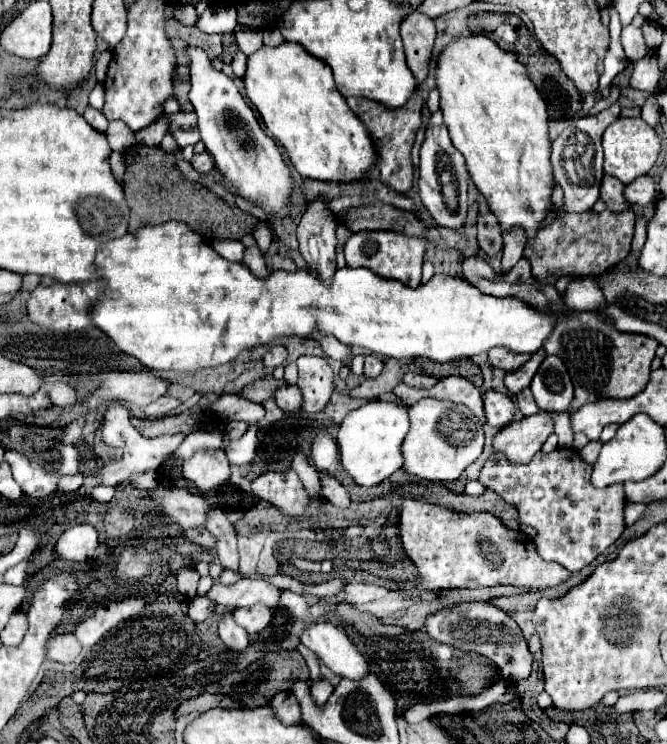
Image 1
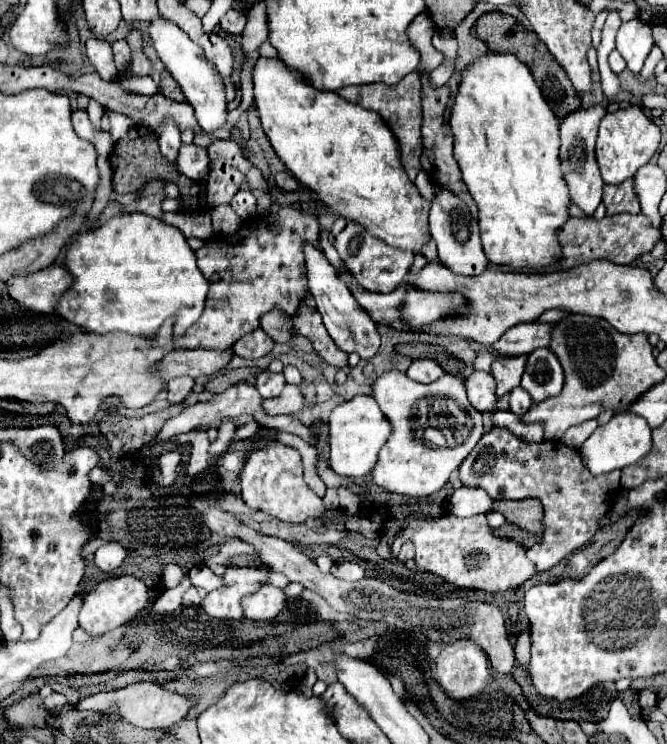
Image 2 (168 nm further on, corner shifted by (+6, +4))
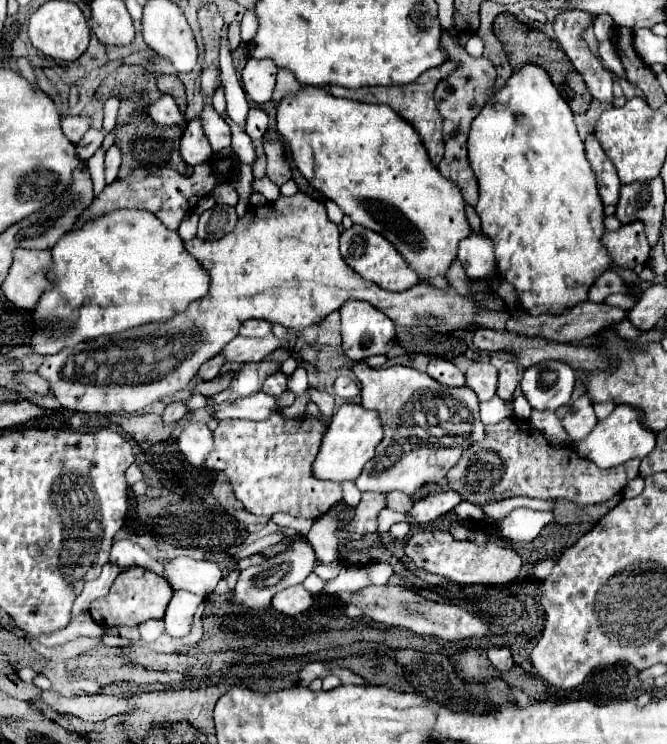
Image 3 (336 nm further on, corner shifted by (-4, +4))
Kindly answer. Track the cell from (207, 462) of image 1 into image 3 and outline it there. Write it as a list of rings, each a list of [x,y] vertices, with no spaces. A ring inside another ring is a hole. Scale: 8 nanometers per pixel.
[[[188,422],[178,436],[178,448],[192,466],[202,466],[204,458],[212,450],[212,432],[206,424]]]

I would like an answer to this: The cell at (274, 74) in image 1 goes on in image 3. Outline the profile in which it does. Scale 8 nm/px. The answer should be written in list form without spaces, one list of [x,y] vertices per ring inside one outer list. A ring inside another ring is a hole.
[[[304,86],[298,94],[290,94],[280,102],[278,132],[302,176],[324,198],[336,202],[354,224],[370,228],[388,238],[422,282],[438,274],[446,276],[448,268],[456,260],[460,240],[472,232],[466,218],[466,202],[460,188],[454,182],[448,182],[448,178],[436,170],[428,158],[422,138],[404,118],[400,118],[386,104],[344,100],[332,96],[324,88]]]

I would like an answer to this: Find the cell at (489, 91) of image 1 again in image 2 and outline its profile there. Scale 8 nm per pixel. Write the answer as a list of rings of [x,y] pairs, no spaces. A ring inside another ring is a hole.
[[[488,52],[482,58],[474,58],[460,74],[460,84],[458,84],[458,92],[454,94],[454,102],[450,108],[450,116],[448,116],[448,124],[452,128],[454,134],[454,158],[462,170],[462,178],[480,210],[480,236],[482,236],[482,246],[484,252],[488,256],[490,262],[494,264],[508,264],[516,270],[520,268],[548,268],[554,264],[554,260],[560,254],[560,246],[558,246],[558,238],[556,236],[556,228],[560,228],[566,220],[568,220],[568,204],[570,204],[570,194],[566,188],[566,182],[562,178],[562,170],[560,170],[560,160],[558,160],[558,148],[560,148],[560,140],[558,140],[558,120],[552,112],[552,108],[548,106],[548,102],[544,100],[540,88],[536,86],[530,70],[526,68],[526,64],[522,64],[516,56],[512,54],[496,54],[496,52]]]

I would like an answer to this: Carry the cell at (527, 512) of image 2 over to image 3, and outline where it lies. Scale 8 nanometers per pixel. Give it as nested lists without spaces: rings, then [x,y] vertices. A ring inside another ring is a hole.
[[[616,494],[616,498],[610,498],[608,502],[600,506],[576,506],[568,500],[556,500],[556,522],[560,524],[574,524],[574,522],[596,522],[602,518],[608,510],[612,510],[622,500],[622,494]]]

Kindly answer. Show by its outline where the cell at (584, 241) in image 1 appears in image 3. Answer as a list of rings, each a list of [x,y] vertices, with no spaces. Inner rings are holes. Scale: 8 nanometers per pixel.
[[[632,222],[622,226],[616,232],[604,232],[604,246],[612,256],[614,264],[622,268],[634,268],[636,264],[644,264],[650,252],[650,244],[644,234],[642,222]]]

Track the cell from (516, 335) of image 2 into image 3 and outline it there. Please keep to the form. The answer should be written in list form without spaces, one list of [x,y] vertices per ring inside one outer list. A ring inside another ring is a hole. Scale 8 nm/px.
[[[582,302],[578,306],[574,306],[572,310],[564,312],[562,316],[552,316],[552,314],[540,314],[540,316],[530,316],[530,314],[514,314],[508,318],[506,322],[506,330],[510,332],[518,332],[524,336],[542,336],[546,340],[554,340],[554,342],[580,342],[592,334],[596,334],[598,330],[618,324],[626,318],[628,310],[618,308],[618,306],[608,306],[608,304],[596,304],[596,302]]]

